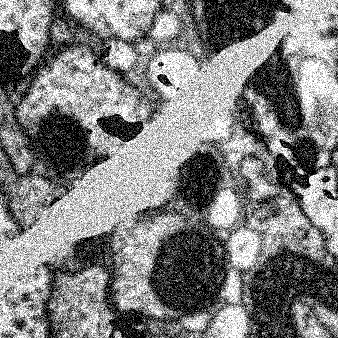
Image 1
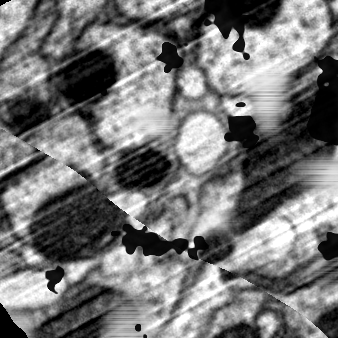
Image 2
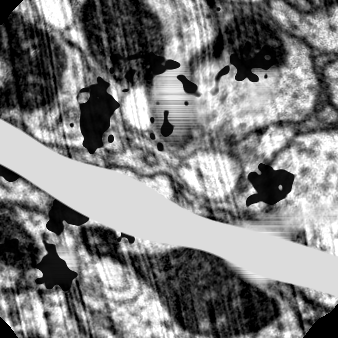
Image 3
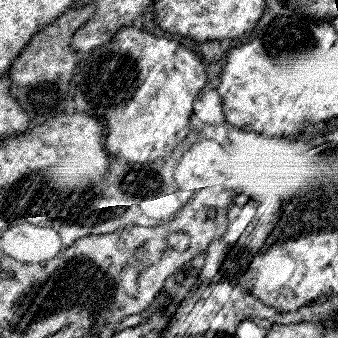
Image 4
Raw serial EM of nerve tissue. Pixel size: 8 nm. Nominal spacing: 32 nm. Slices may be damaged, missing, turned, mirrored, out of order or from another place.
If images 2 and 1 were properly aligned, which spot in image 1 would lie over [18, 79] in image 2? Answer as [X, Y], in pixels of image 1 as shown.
[36, 208]

